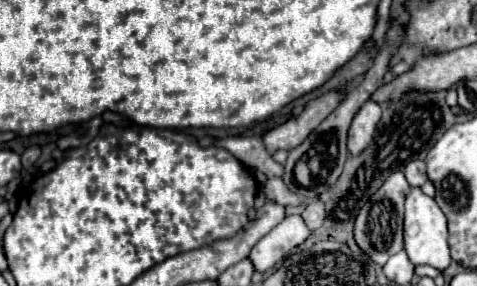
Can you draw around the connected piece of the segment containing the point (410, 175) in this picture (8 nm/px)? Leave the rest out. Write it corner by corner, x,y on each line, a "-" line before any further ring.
414,160
406,166
404,170
406,174
406,180
410,186
422,186
428,178
426,178
426,164
422,160

